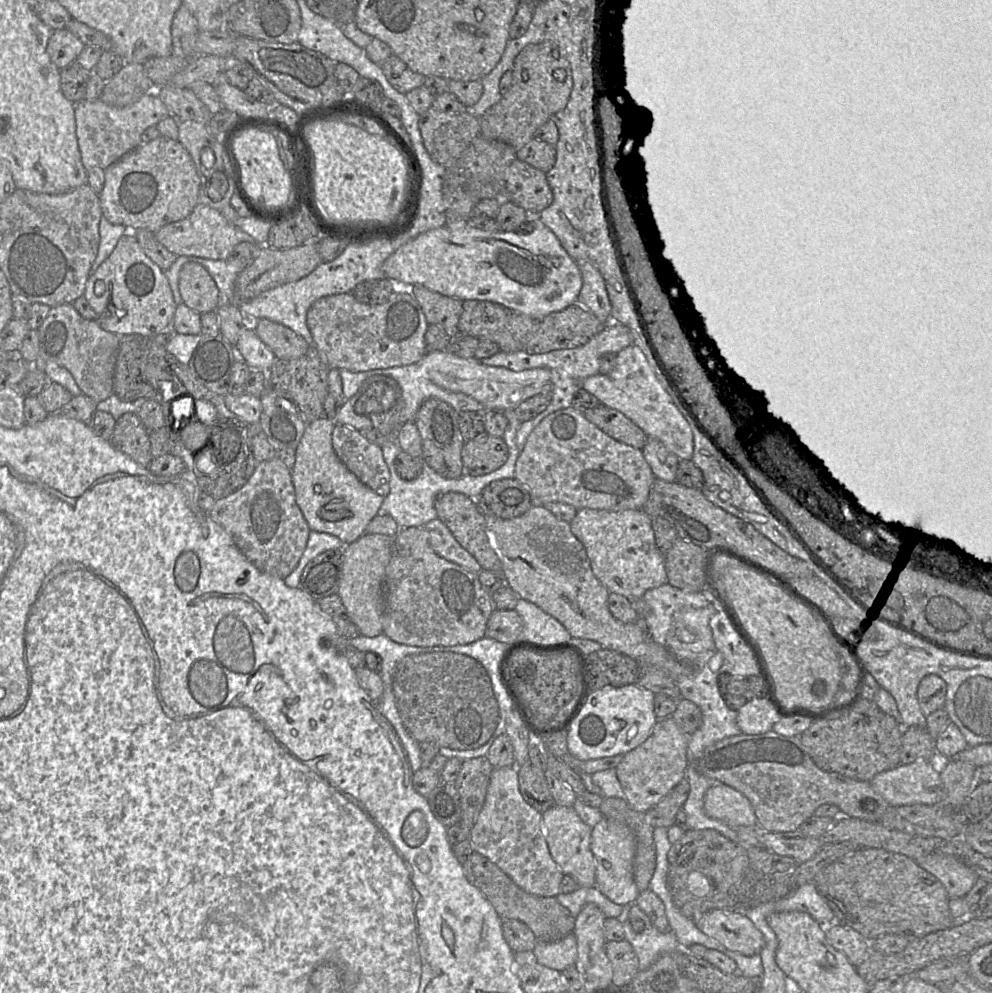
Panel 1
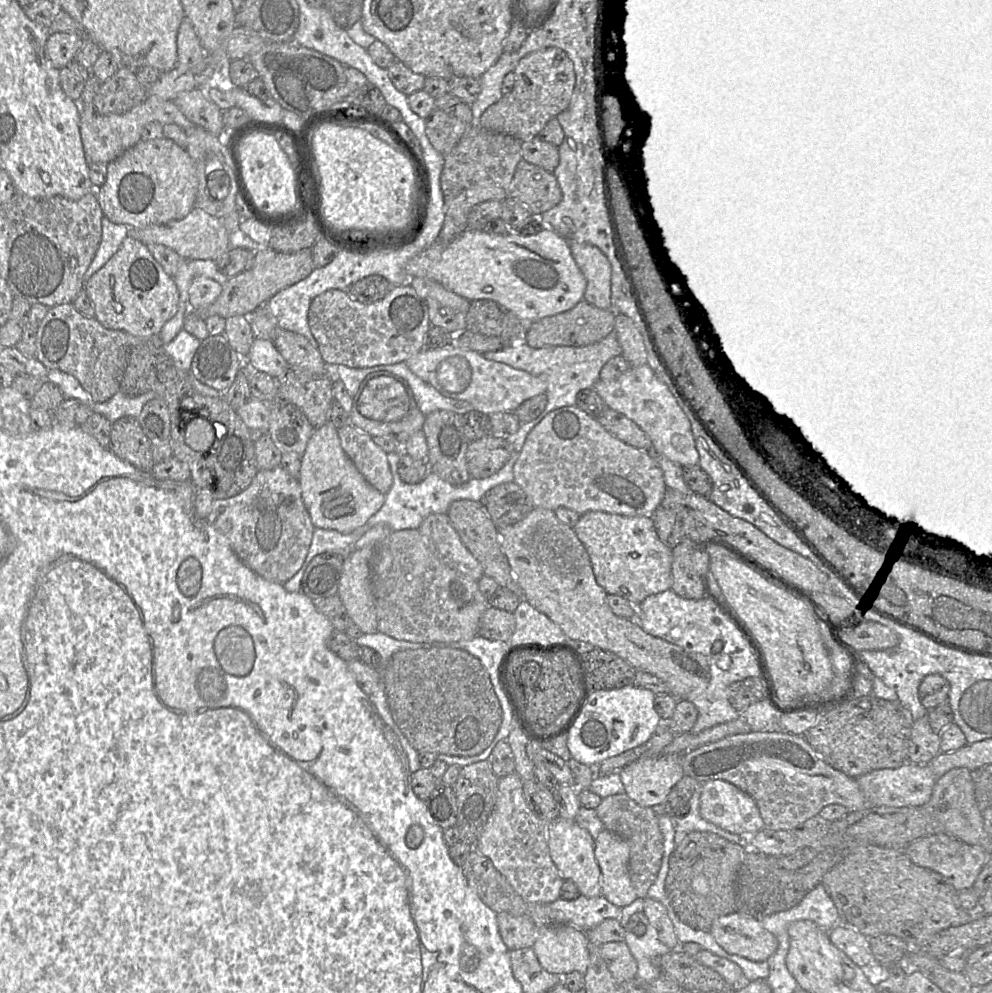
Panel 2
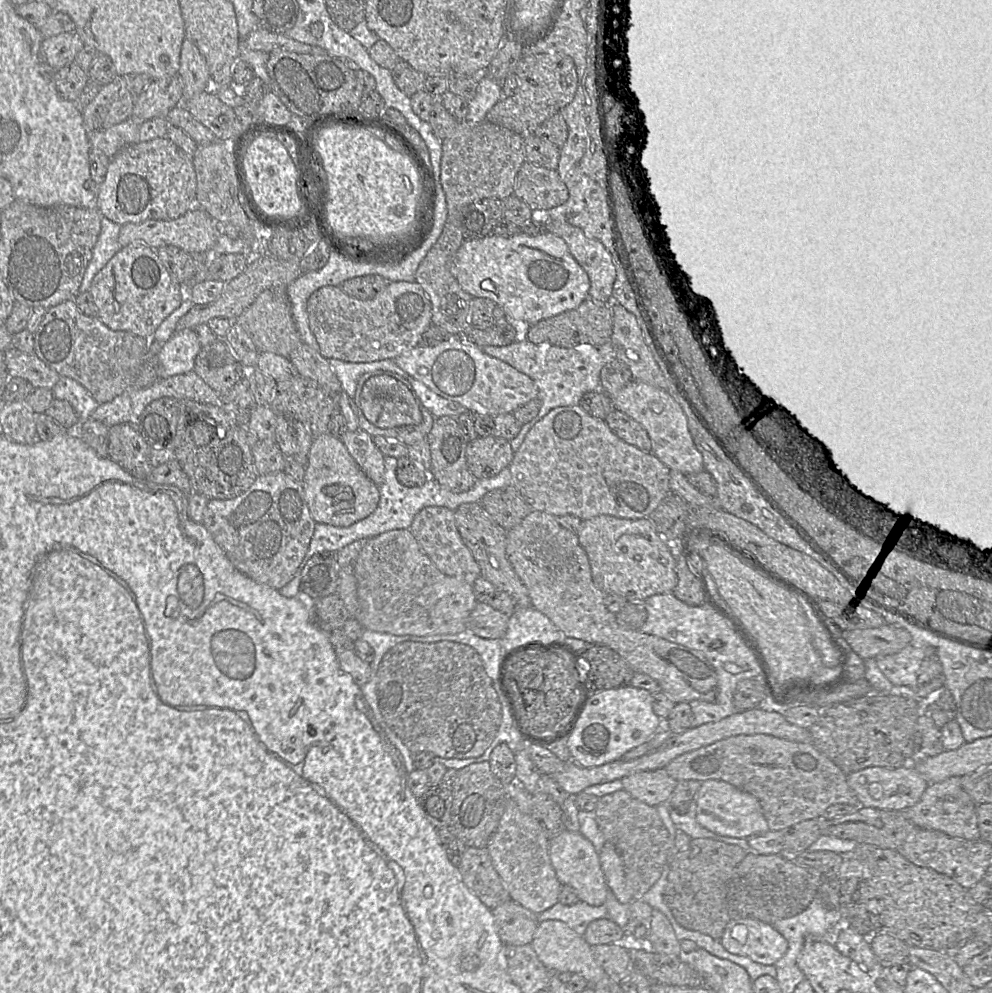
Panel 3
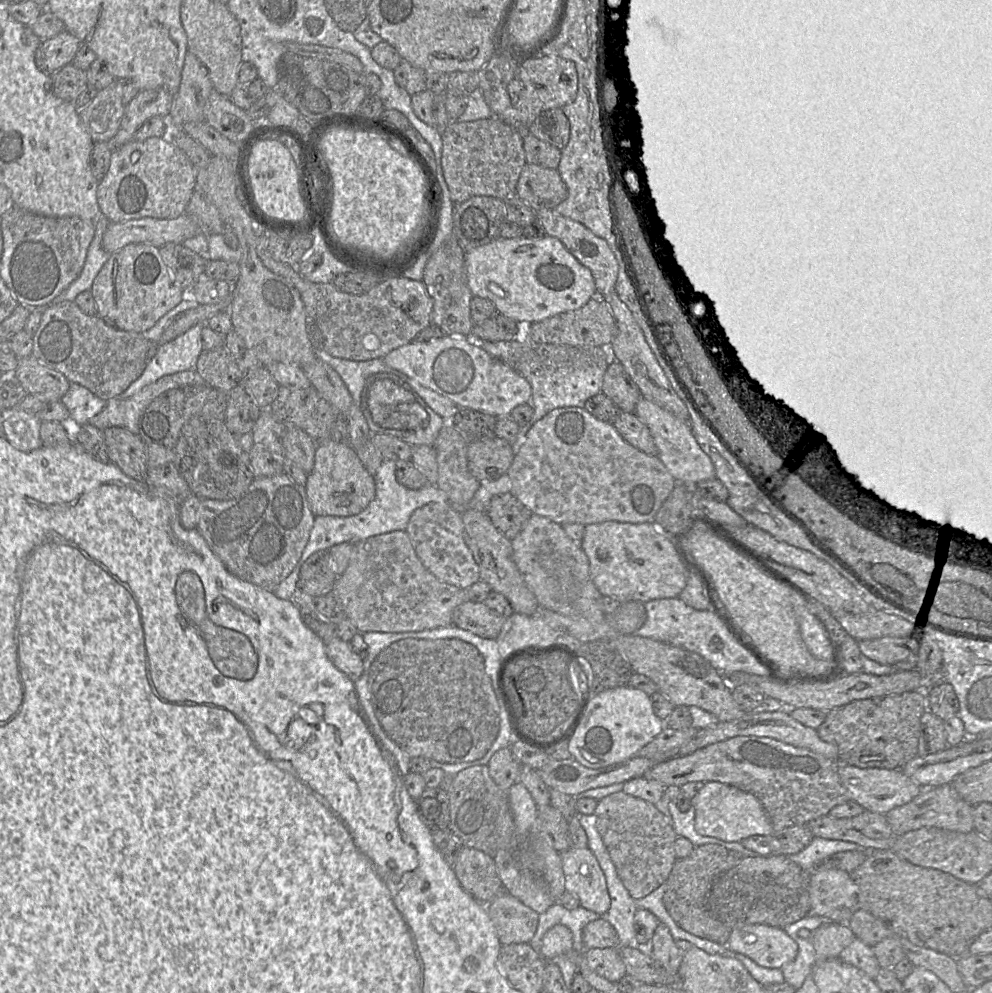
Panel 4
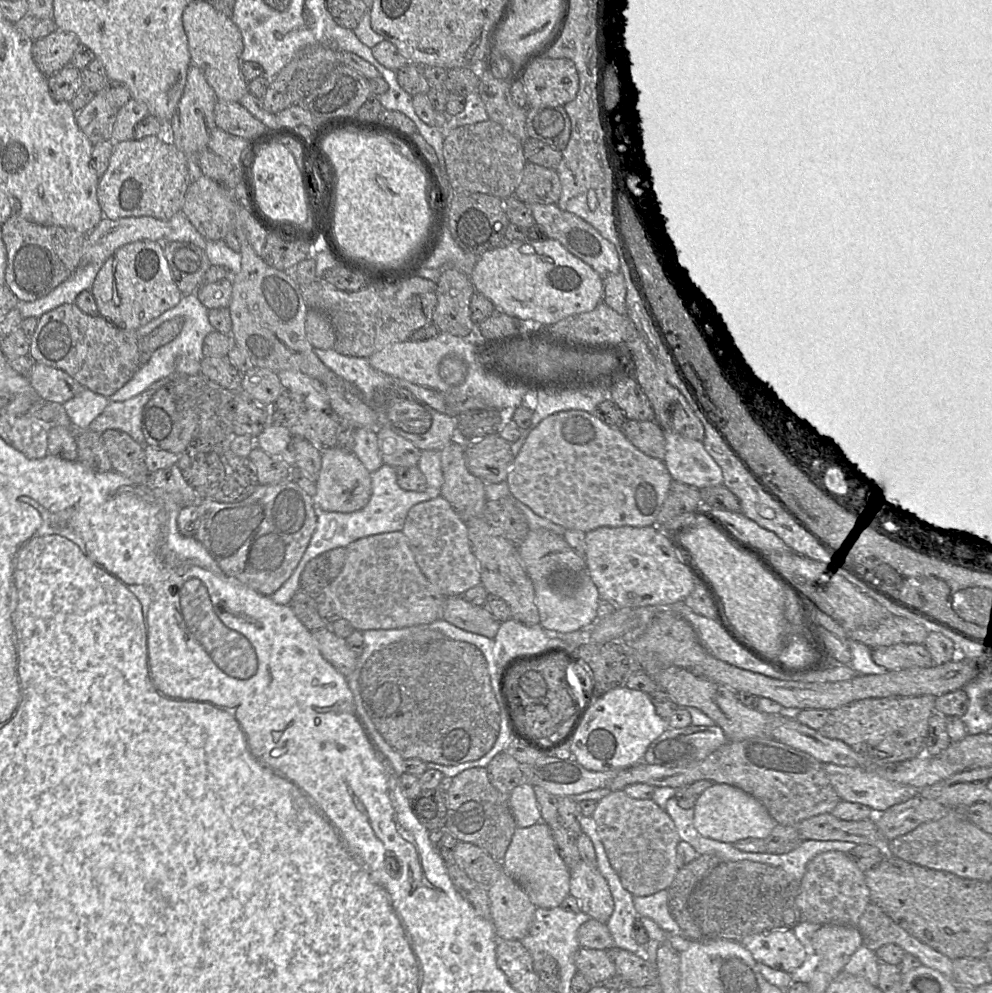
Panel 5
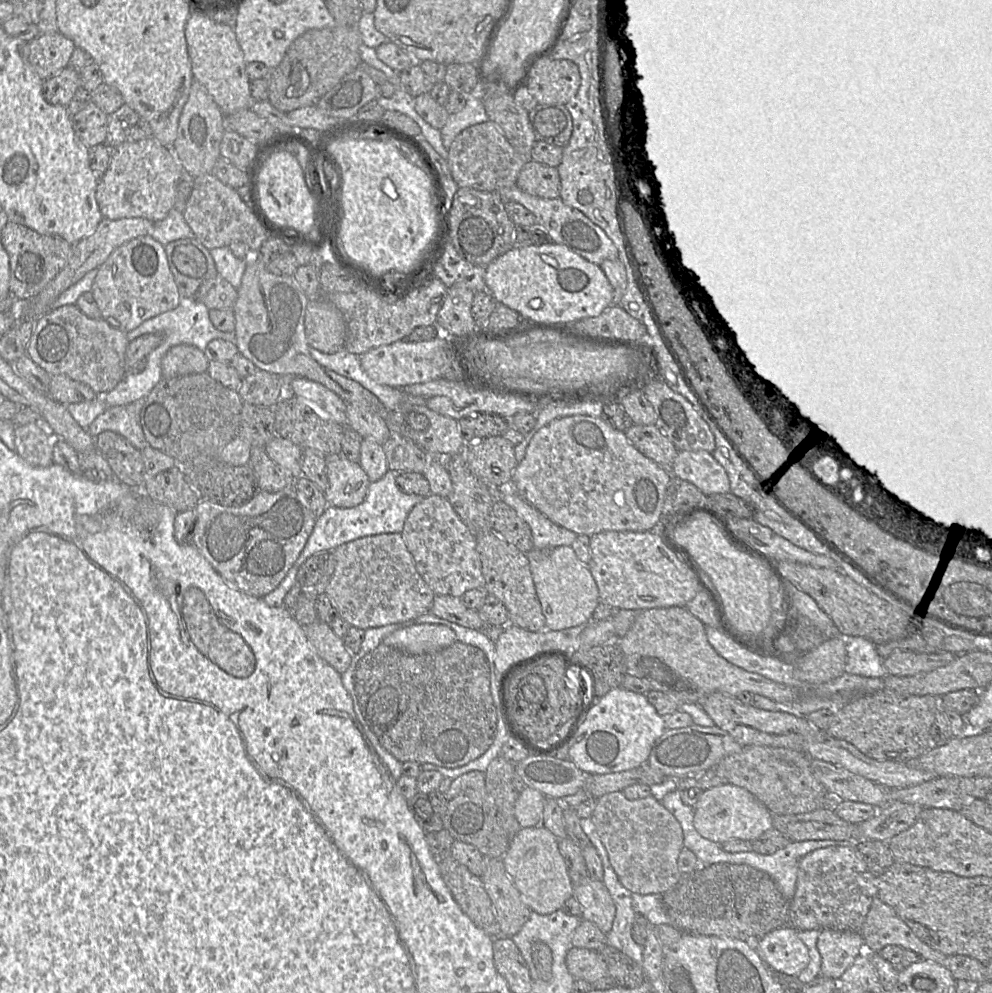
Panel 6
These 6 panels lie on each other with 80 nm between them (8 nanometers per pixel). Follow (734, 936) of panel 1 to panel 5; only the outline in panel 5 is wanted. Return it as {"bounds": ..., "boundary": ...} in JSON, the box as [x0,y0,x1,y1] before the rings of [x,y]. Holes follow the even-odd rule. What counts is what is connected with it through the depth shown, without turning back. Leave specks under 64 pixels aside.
{"bounds":[740,930,806,974],"boundary":[[[792,930],[753,934],[745,937],[740,943],[757,963],[789,974],[801,966],[806,958],[805,949]]]}

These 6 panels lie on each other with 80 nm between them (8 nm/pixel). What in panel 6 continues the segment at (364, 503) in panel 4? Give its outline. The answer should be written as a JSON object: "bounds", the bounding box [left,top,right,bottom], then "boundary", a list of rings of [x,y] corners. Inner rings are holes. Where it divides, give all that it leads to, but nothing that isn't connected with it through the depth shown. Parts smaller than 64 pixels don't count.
{"bounds":[324,453,371,508],"boundary":[[[342,453],[325,457],[328,488],[324,495],[328,506],[352,508],[362,503],[371,482],[359,462],[348,460]]]}

